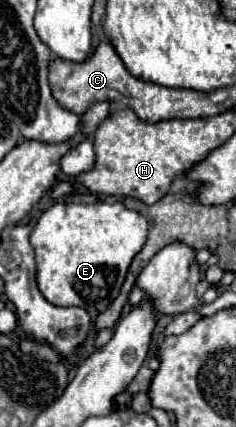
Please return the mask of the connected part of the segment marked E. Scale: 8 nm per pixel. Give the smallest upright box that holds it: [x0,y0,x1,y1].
[30,203,148,317]

